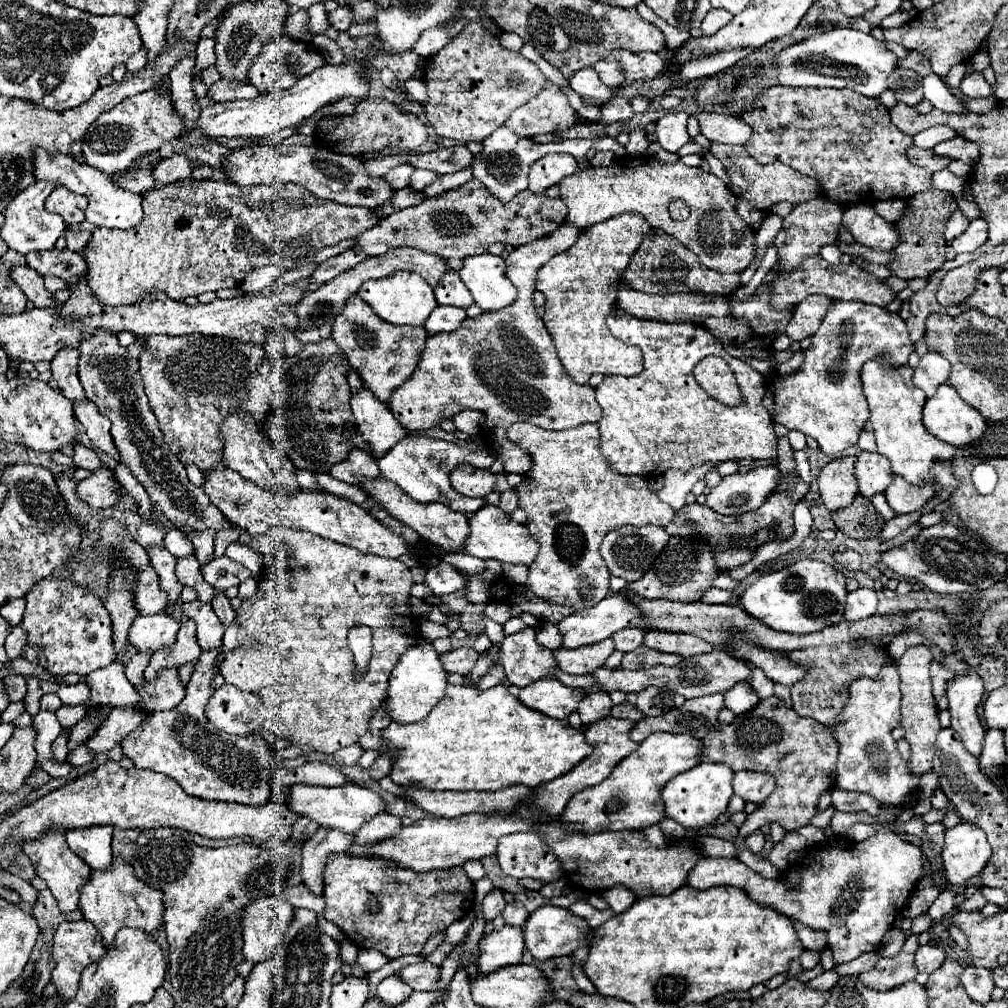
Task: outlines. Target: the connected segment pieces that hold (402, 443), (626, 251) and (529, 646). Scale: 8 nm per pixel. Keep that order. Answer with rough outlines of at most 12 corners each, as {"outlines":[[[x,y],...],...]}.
{"outlines":[[[414,435],[376,459],[412,499],[472,515],[484,499],[456,493],[450,471],[490,467],[494,451]],[[616,215],[538,269],[542,321],[576,383],[630,377],[610,335],[622,275],[650,225]],[[532,627],[502,641],[508,681],[526,687],[558,671]]]}

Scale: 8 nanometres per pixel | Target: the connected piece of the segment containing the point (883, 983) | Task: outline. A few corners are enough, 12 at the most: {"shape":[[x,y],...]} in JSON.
{"shape":[[918,935],[896,957],[880,959],[858,979],[886,991],[918,975]]}

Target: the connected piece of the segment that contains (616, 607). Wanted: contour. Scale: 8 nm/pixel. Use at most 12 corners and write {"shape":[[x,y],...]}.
{"shape":[[620,593],[557,624],[564,649],[600,643],[624,627],[650,629]]}

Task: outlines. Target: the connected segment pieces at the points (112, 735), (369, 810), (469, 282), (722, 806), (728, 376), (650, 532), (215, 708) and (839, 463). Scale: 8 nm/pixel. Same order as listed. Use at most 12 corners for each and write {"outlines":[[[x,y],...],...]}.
{"outlines":[[[115,707],[86,741],[94,753],[110,751],[137,729],[146,715]],[[294,785],[282,795],[320,827],[356,833],[386,801],[374,791]],[[468,255],[458,271],[482,311],[516,299],[504,259]],[[700,763],[666,783],[666,817],[706,827],[732,797],[734,771]],[[722,357],[702,359],[698,385],[718,403],[744,403],[736,377]],[[660,525],[618,527],[600,553],[610,575],[640,579],[668,543]],[[222,685],[206,717],[220,731],[246,735],[274,721],[276,707]],[[854,457],[826,463],[818,495],[828,511],[858,495]]]}

